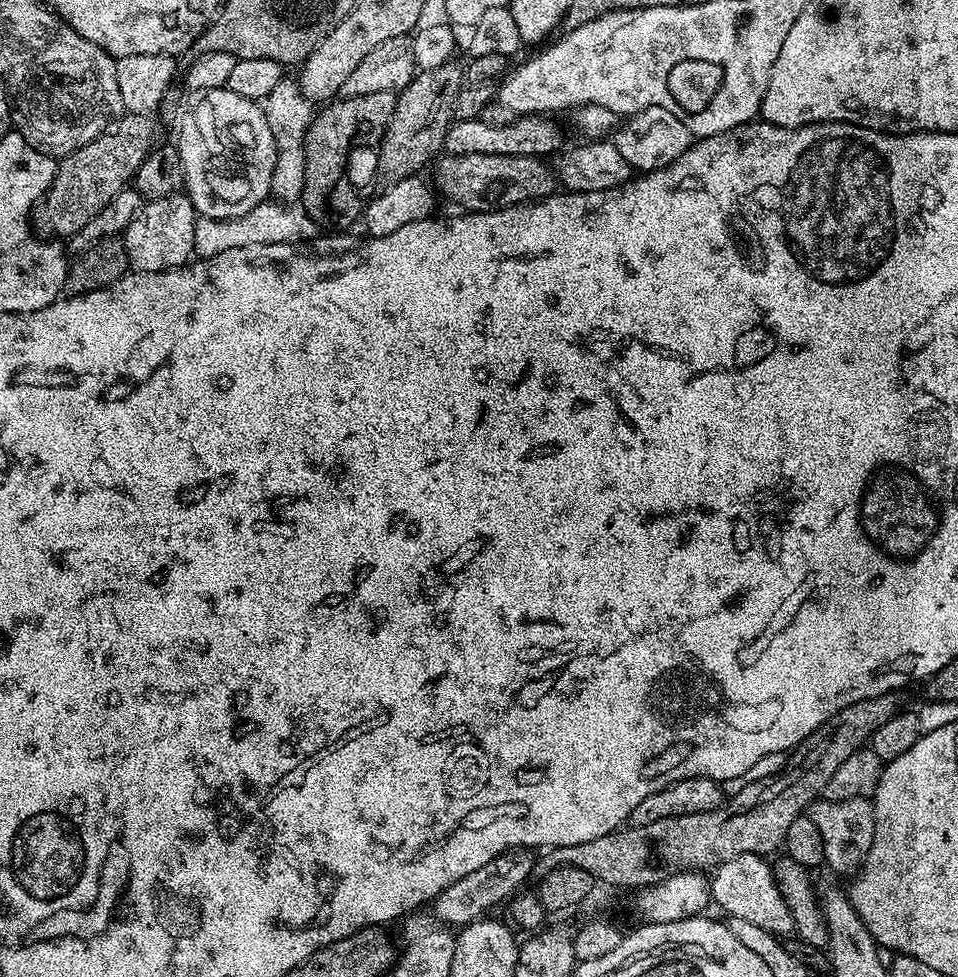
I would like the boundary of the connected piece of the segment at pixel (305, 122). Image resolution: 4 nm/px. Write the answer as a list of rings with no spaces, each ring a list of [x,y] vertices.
[[[286,78],[278,82],[278,86],[270,90],[270,94],[266,94],[262,107],[276,147],[276,165],[272,171],[271,195],[277,196],[275,197],[277,201],[295,201],[304,185],[304,142],[314,115],[313,101],[300,91],[299,83],[295,79]]]

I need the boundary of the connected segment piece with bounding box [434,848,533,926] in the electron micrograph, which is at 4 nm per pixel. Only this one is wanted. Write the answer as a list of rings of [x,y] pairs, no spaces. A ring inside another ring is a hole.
[[[513,848],[500,852],[498,858],[486,862],[486,866],[478,866],[474,874],[466,874],[466,878],[458,878],[442,894],[438,894],[434,901],[435,919],[444,921],[449,926],[463,926],[475,920],[487,917],[492,907],[503,905],[504,901],[521,887],[520,884],[532,872],[531,851]]]

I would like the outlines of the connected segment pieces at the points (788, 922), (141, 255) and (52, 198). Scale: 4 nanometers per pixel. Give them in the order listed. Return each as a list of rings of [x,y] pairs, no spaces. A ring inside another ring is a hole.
[[[743,852],[725,864],[717,864],[710,876],[710,896],[728,916],[746,918],[746,922],[762,926],[762,930],[771,932],[773,936],[787,938],[793,935],[794,918],[790,918],[790,910],[778,890],[772,865],[763,855]]]
[[[183,193],[147,201],[122,234],[129,265],[137,272],[165,272],[168,268],[178,268],[189,263],[194,256],[192,247],[194,246],[194,225],[197,219],[198,214],[193,204]]]
[[[157,111],[124,112],[112,121],[104,133],[94,138],[94,142],[86,142],[86,146],[63,157],[56,165],[56,177],[48,193],[30,217],[31,227],[44,238],[70,238],[82,230],[82,226],[86,226],[86,222],[90,222],[90,218],[94,218],[94,214],[98,214],[98,210],[102,210],[114,194],[129,187],[138,166],[142,166],[157,143],[158,117]]]

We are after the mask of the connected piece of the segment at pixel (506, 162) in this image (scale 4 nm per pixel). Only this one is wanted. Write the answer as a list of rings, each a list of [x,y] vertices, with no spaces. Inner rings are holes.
[[[447,154],[441,155],[435,161],[434,169],[436,168],[436,184],[435,187],[440,187],[439,195],[445,196],[448,200],[453,200],[456,204],[461,204],[461,209],[469,212],[491,212],[494,208],[506,208],[509,204],[519,204],[521,202],[535,202],[546,196],[555,196],[558,191],[558,177],[551,167],[544,165],[543,159],[534,156],[507,156],[506,154],[462,154],[461,156],[449,156]]]

